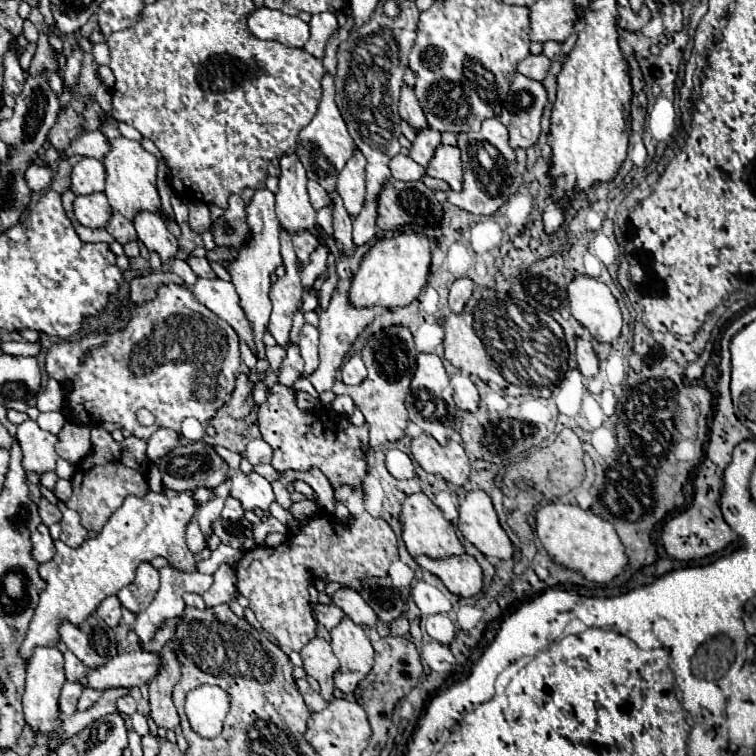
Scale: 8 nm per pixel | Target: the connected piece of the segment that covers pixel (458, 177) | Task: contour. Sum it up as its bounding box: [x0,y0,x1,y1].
[425,145,463,191]

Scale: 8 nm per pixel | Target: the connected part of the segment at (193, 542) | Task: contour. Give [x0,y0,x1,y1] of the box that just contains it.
[187,521,207,553]

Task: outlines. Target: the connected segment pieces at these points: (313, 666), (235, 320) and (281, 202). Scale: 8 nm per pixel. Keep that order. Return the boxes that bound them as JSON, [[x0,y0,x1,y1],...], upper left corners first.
[[301,637,339,701],[191,277,255,351],[275,153,327,241]]

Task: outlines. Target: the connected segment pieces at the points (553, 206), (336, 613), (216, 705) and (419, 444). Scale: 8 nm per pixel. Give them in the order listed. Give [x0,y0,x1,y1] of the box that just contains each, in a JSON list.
[[543,201,563,233],[313,603,345,629],[187,685,229,739],[411,435,469,485]]

